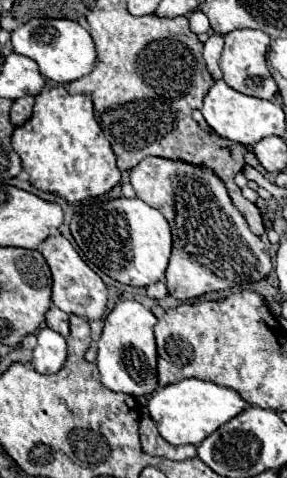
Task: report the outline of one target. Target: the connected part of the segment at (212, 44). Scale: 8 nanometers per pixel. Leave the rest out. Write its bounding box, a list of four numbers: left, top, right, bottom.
[203,34,223,80]

